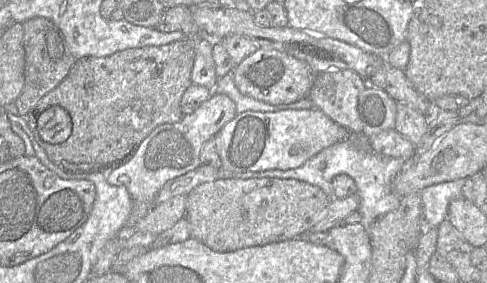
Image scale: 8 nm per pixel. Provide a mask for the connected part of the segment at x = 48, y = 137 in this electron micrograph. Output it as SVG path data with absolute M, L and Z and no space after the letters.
M193 40L130 48L105 57L76 59L66 78L28 112L29 127L55 164L76 172L101 172L105 165L131 151L135 153L141 142L157 127L183 118L181 99L192 84L195 60Z

